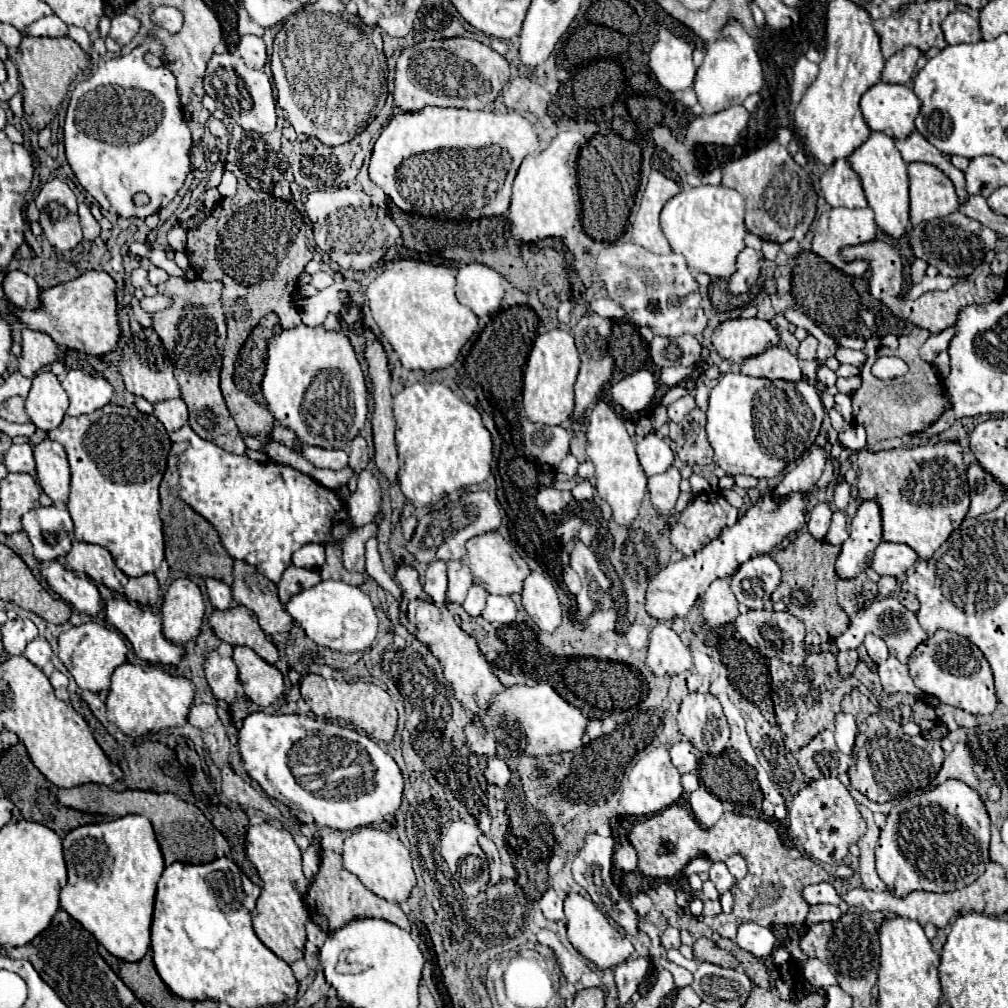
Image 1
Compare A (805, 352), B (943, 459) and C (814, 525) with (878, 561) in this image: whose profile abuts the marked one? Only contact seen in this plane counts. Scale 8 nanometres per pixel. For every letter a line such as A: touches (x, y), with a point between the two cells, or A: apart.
A: apart
B: touches (905, 545)
C: apart

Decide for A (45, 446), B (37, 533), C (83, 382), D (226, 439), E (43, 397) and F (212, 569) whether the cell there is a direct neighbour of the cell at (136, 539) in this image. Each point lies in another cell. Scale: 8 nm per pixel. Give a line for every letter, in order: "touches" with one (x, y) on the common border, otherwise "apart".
A: touches (67, 461)
B: touches (71, 519)
C: touches (88, 413)
D: apart
E: touches (58, 425)
F: touches (160, 506)

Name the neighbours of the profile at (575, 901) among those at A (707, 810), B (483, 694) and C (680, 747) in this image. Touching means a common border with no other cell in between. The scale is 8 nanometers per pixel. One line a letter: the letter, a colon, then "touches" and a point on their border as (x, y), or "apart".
A: apart
B: apart
C: apart

